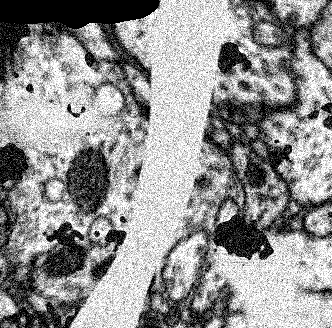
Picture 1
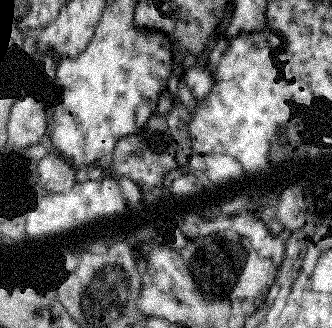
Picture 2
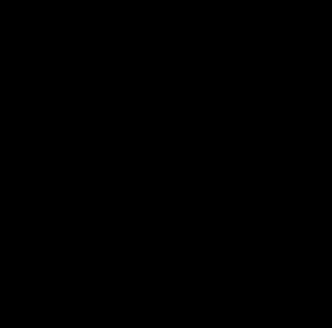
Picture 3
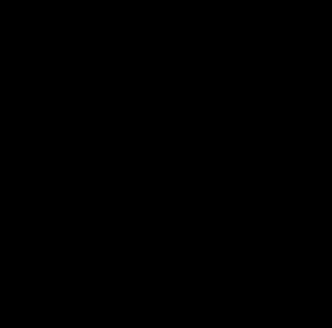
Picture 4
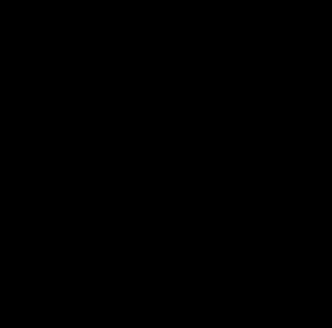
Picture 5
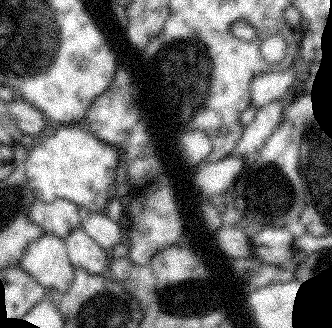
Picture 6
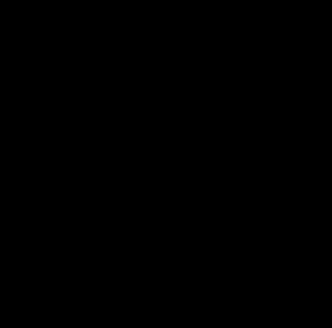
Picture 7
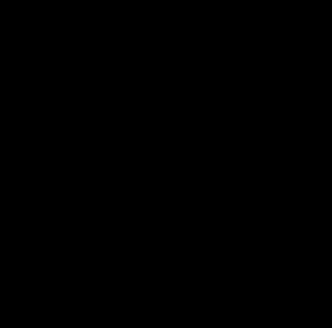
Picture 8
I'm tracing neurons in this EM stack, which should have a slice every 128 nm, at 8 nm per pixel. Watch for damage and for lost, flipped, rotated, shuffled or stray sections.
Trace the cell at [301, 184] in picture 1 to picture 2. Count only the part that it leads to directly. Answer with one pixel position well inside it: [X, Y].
[105, 93]

